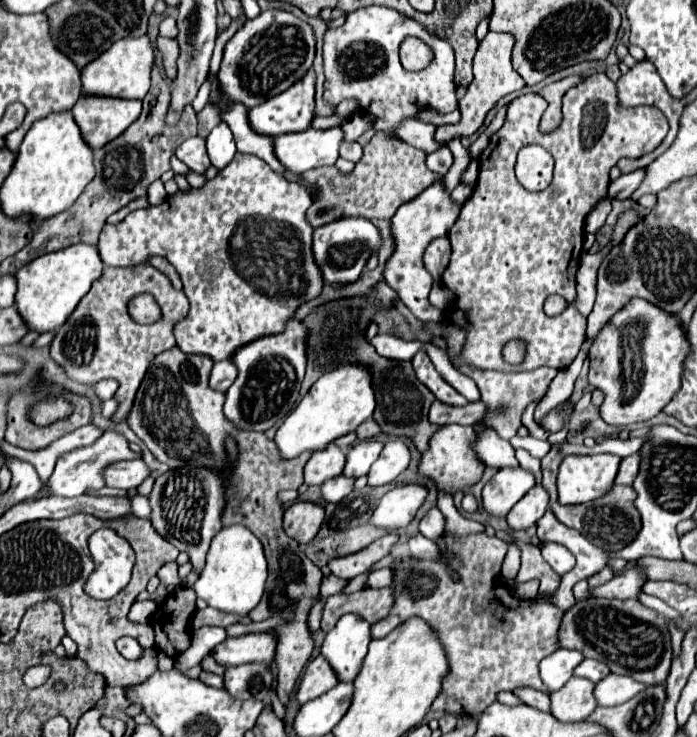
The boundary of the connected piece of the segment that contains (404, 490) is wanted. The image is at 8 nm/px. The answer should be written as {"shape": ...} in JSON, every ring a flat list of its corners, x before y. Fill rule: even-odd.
{"shape":[[400,485,388,491,376,511,370,517,370,525,380,529,402,529,406,527,426,497,422,485]]}

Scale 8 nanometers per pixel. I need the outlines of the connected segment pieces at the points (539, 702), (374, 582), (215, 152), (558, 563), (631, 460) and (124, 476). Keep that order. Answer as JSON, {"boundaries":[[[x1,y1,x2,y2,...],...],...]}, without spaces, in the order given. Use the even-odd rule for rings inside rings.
{"boundaries":[[[522,689,522,691,514,691,516,697,520,697,526,705,530,707,536,707,540,711,548,711,550,709,550,701,548,701,548,695,542,693,542,691,534,691,534,689]],[[382,567,370,573,366,587,388,587,394,583,394,571,390,567]],[[216,125,214,133,210,133,206,139,206,145,208,145,210,161,216,169,222,169,224,165,228,165,228,161,232,161,236,153,234,137,226,125]],[[544,543,542,557,558,575,568,573,576,563,574,555,564,545,558,545,558,543]],[[636,453,622,459,620,469,618,469,618,475,616,475,616,479,614,479,616,485,632,485,634,477,636,477,636,473,638,473,638,463,640,463,638,459,640,459,640,457,638,457]],[[142,459,132,461,116,461,114,465,108,465,102,473,106,487,118,487,118,489,132,489,138,487,148,477,148,467]]]}

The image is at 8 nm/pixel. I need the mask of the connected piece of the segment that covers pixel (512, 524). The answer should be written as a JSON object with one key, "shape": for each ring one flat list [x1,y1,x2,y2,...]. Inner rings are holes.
{"shape":[[536,485,532,487,506,515,506,523,510,531,528,529,530,525,536,525,536,521,544,515,548,509,548,493]]}

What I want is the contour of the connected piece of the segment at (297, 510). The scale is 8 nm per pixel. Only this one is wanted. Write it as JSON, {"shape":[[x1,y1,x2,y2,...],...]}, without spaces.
{"shape":[[296,501,284,511,284,531,300,545,306,545,314,539,322,521,324,521,324,509,320,503]]}

